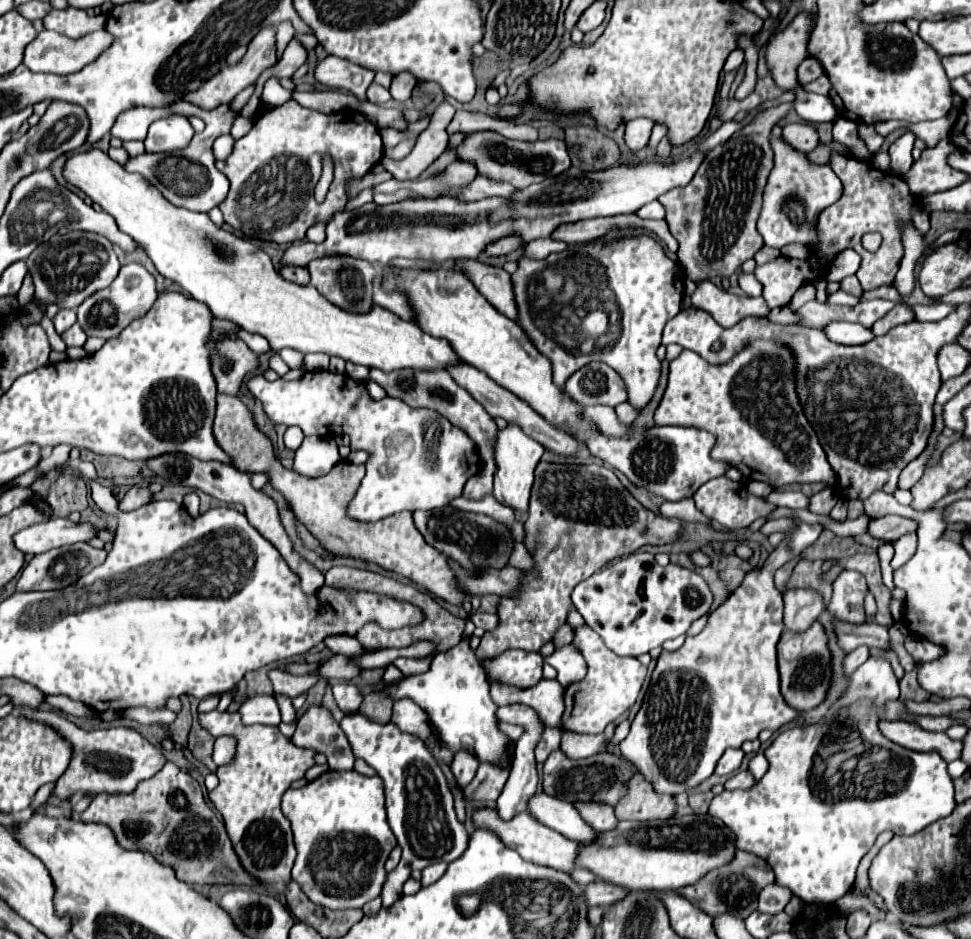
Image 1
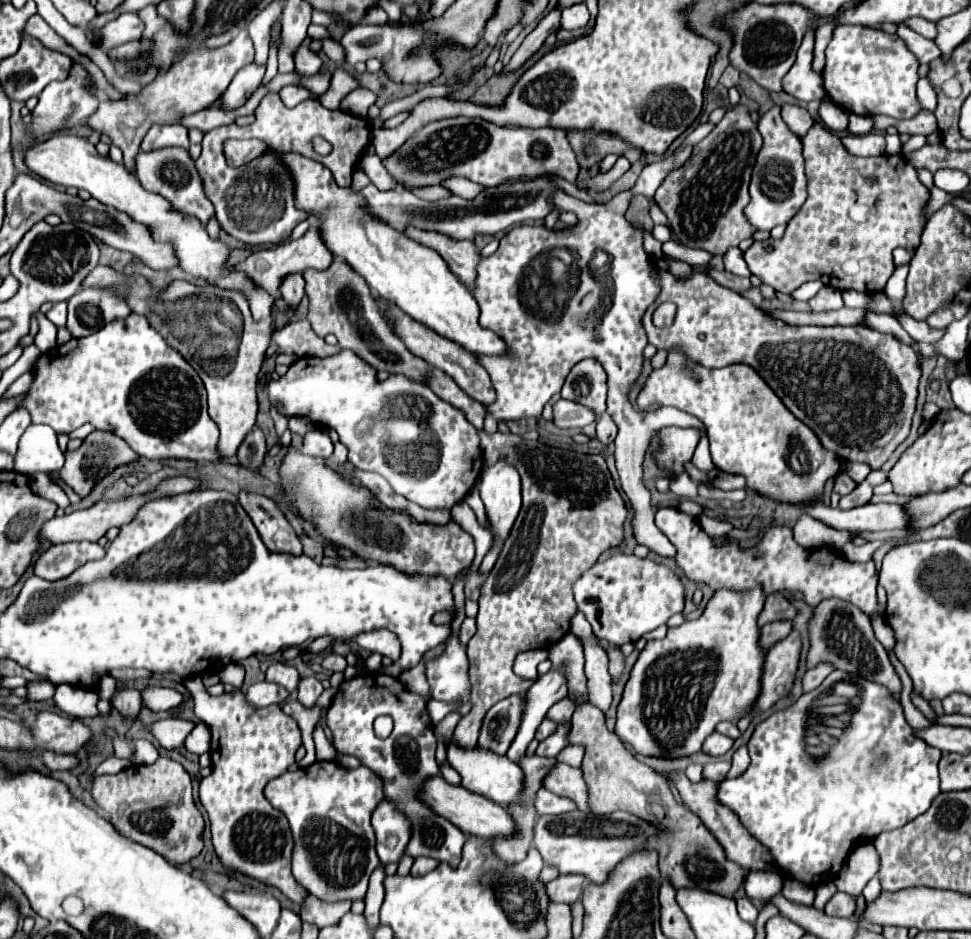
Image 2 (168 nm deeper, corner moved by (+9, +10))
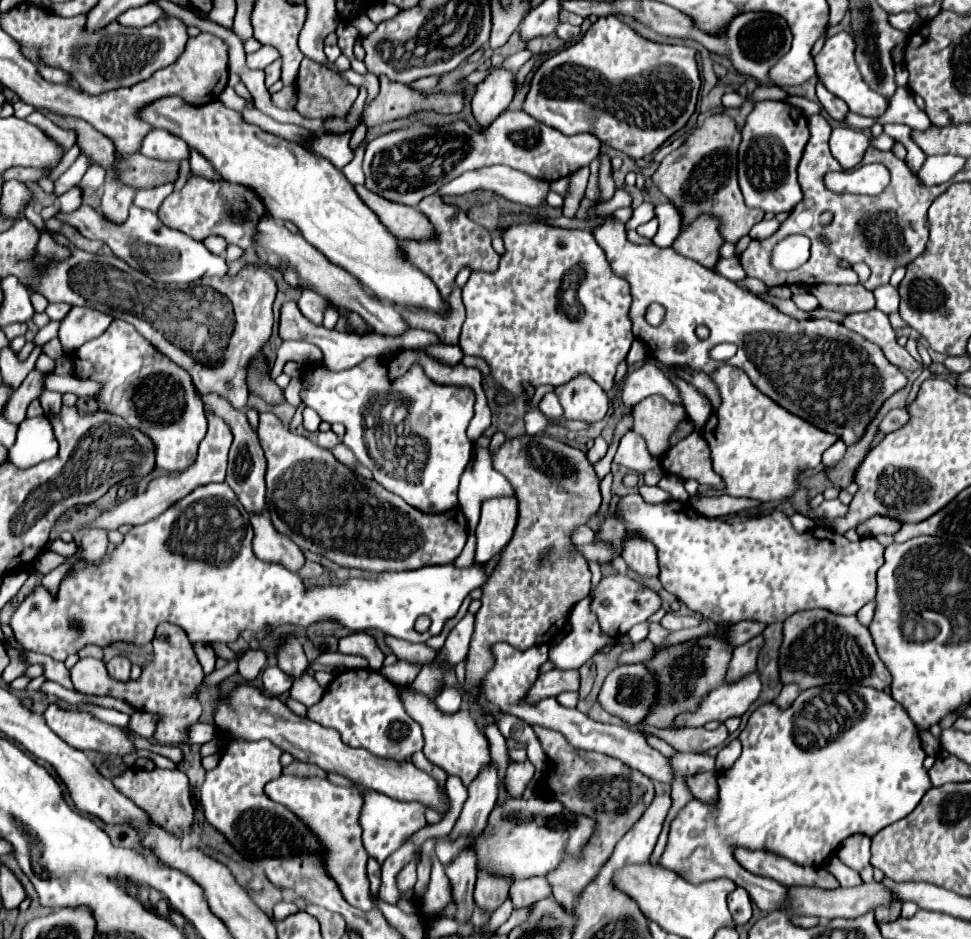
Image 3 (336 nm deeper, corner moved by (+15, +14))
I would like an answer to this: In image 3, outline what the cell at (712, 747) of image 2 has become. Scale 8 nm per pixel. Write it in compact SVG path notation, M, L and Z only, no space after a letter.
M724 724L712 732L706 728L684 728L676 732L656 730L656 734L670 746L674 746L678 752L708 752L716 746L722 746L728 738Z

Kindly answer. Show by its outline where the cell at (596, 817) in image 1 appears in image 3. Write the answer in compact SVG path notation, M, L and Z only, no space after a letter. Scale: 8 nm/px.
M522 762L522 764L510 764L508 766L508 772L506 772L506 788L508 788L508 794L518 798L522 796L524 788L526 788L526 782L534 776L536 768L532 762Z

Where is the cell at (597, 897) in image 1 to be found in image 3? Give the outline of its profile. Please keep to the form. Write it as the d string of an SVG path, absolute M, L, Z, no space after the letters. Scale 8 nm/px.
M528 878L528 880L518 880L510 888L510 898L516 908L534 904L538 900L550 898L552 896L552 886L548 884L548 878Z

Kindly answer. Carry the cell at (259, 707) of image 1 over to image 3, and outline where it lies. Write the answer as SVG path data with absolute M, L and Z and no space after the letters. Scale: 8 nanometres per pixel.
M268 666L262 672L262 682L264 682L264 690L270 692L270 696L282 696L292 688L290 676L284 674L278 666Z

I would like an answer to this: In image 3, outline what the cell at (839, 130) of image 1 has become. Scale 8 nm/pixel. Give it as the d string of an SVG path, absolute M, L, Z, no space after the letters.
M908 86L896 88L890 108L880 118L876 118L876 122L882 126L884 124L906 124L912 130L928 130L932 126L926 112L918 110Z

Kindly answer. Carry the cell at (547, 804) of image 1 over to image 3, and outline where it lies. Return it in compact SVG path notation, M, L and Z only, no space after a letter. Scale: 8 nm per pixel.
M404 690L402 698L404 698L406 712L424 730L424 742L426 742L424 754L426 754L426 758L430 762L438 764L448 774L460 776L464 786L472 784L472 780L482 772L482 768L492 764L490 744L488 744L486 736L478 730L476 720L470 716L470 712L466 708L462 708L462 710L458 710L454 714L442 714L440 710L436 710L434 702L430 698L426 698L426 696L420 696L420 694L414 694L410 690Z

